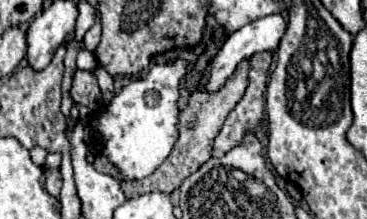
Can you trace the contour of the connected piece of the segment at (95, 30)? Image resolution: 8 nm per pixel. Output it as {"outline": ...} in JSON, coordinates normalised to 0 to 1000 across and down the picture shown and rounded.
{"outline":[[[262,73],[262,110],[229,164],[229,201],[234,201],[234,219],[245,237],[256,237],[256,219],[267,210],[267,192],[272,192],[272,110],[267,110],[267,73]]]}

